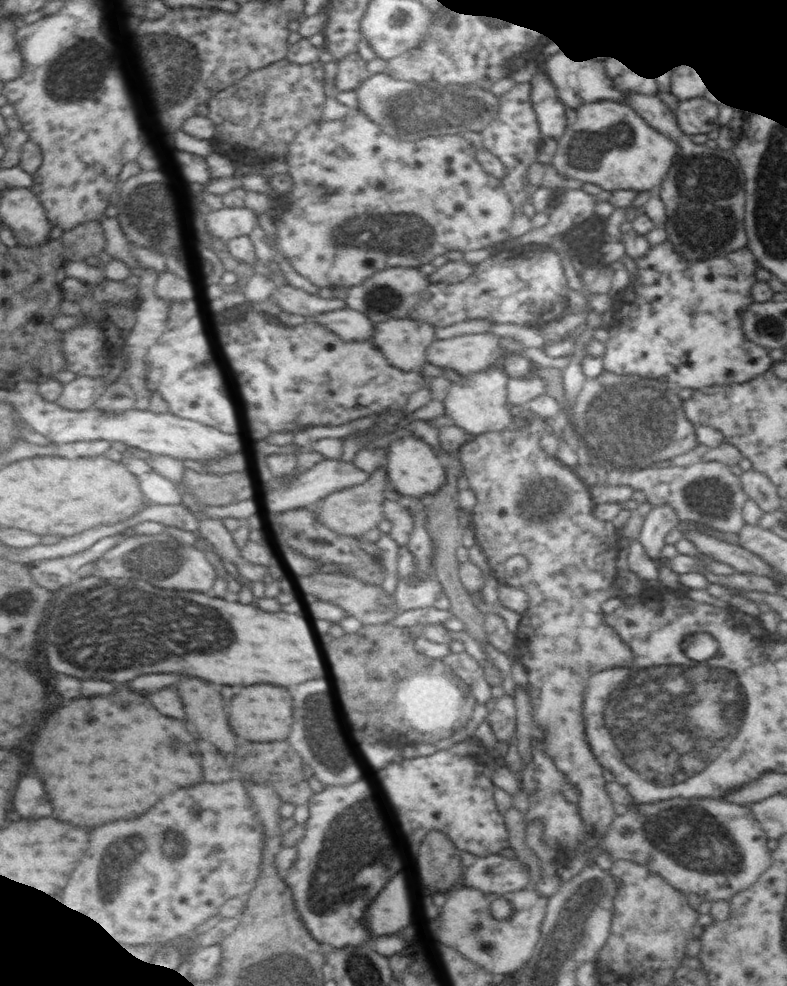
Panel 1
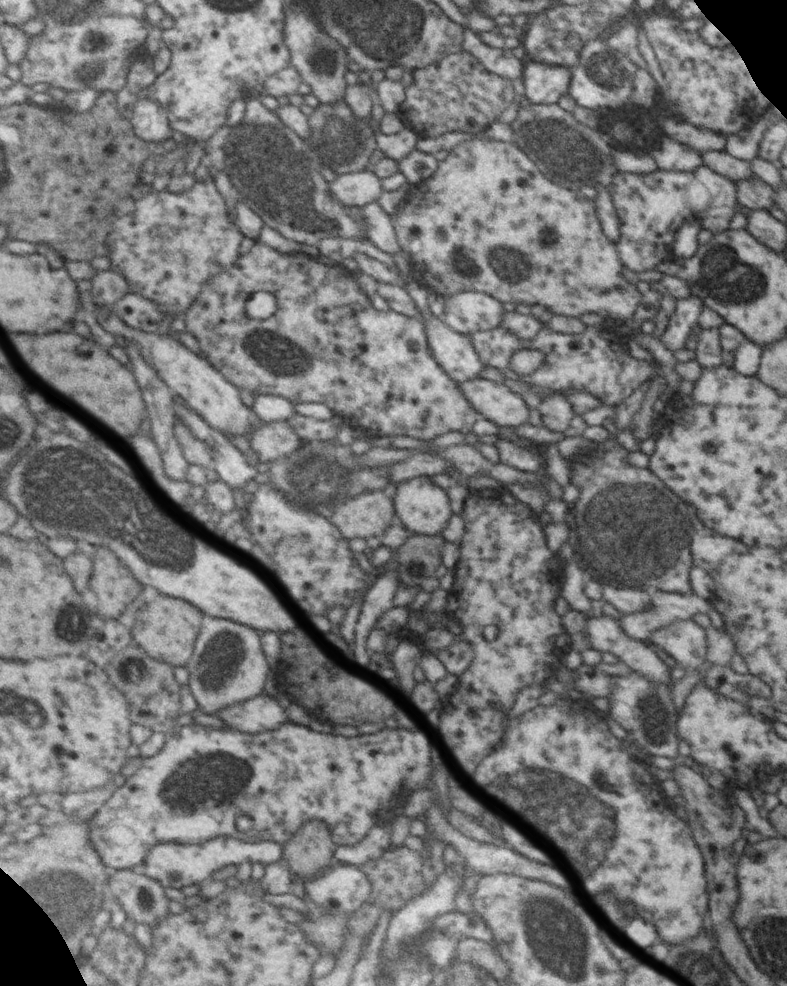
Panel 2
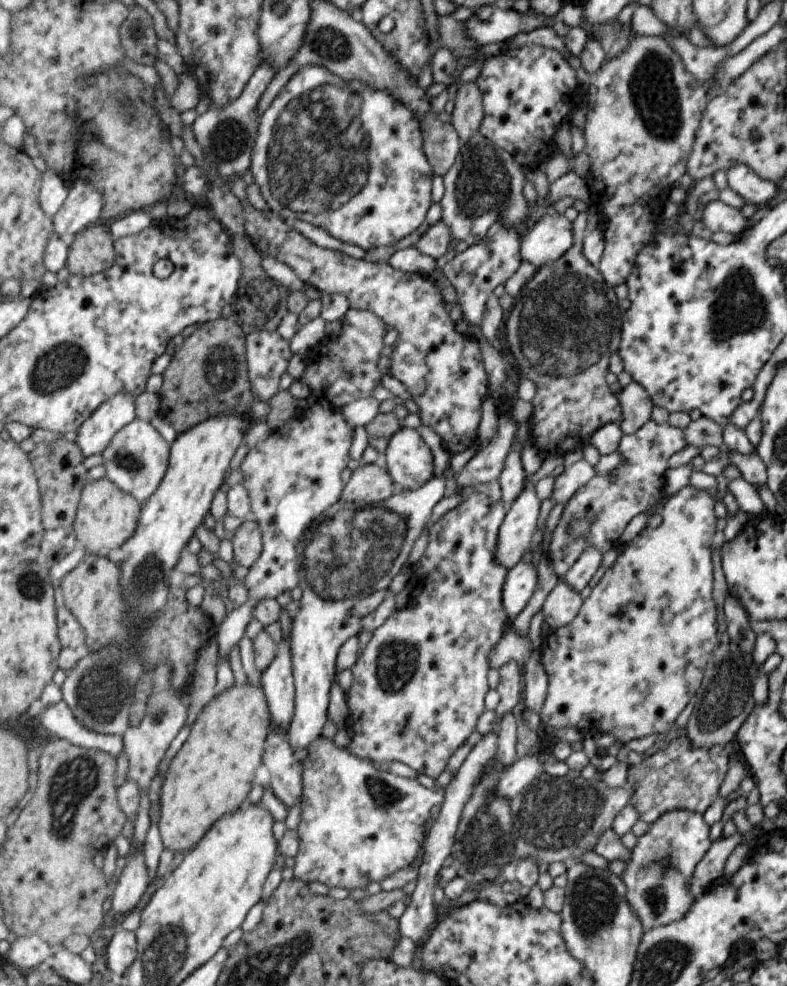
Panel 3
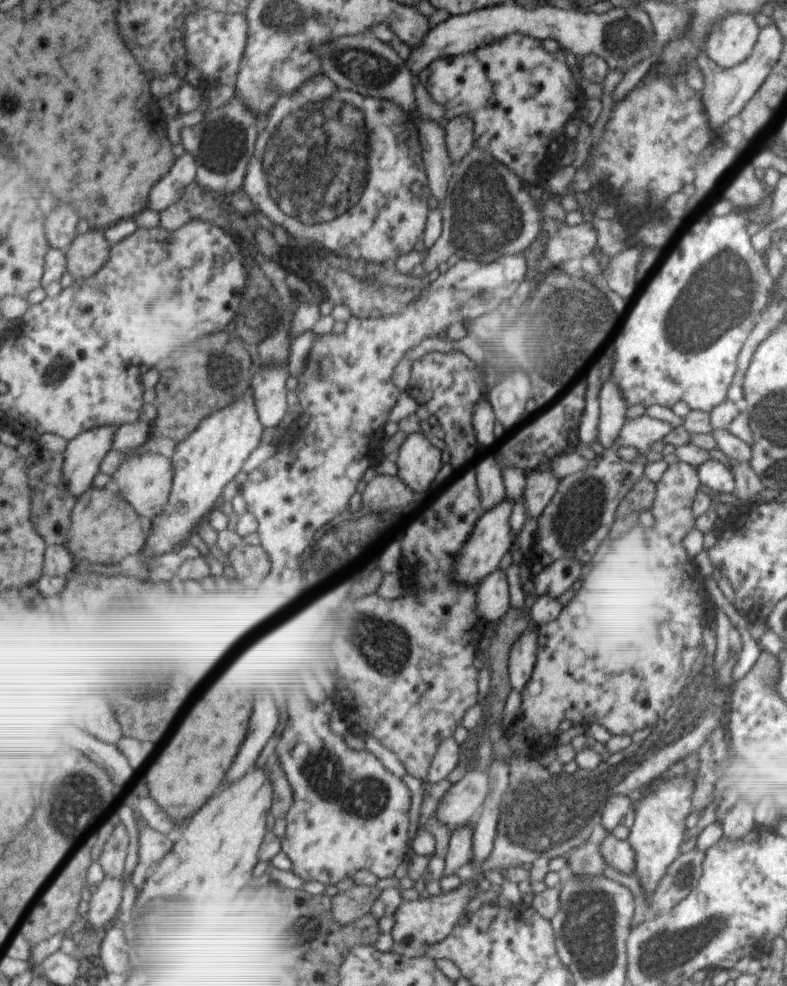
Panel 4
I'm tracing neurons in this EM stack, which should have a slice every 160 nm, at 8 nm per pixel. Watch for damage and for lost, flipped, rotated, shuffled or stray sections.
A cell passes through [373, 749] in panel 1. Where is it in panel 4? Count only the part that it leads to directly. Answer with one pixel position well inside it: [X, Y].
[81, 459]

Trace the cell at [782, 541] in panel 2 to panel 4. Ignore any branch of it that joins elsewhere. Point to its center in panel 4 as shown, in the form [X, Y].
[685, 296]

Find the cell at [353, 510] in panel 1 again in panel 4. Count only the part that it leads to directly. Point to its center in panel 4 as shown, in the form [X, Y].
[384, 493]

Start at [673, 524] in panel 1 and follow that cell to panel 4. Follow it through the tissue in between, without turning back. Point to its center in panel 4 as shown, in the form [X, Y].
[572, 242]

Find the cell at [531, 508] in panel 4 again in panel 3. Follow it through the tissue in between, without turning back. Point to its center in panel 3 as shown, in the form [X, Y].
[573, 476]

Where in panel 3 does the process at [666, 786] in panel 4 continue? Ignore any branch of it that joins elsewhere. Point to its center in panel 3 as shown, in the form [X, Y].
[656, 881]

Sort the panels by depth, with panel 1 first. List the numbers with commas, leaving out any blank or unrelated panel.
1, 2, 3, 4

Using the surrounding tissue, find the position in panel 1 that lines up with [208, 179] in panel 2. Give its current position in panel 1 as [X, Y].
[113, 269]

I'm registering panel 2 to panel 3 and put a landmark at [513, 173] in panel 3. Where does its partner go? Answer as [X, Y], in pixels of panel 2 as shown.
[672, 689]

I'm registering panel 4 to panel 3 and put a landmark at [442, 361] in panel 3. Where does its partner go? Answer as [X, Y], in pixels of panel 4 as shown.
[453, 372]

